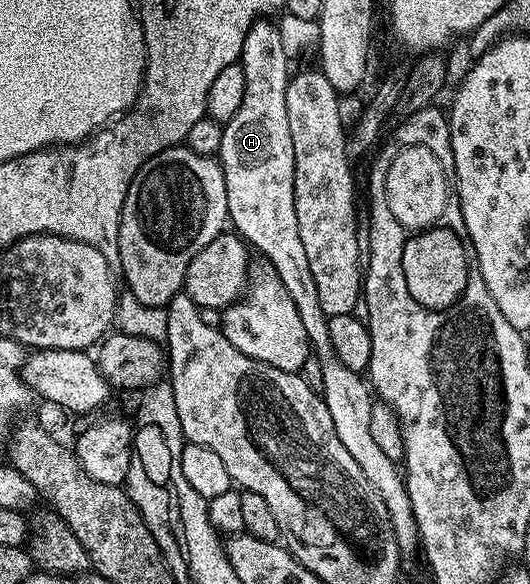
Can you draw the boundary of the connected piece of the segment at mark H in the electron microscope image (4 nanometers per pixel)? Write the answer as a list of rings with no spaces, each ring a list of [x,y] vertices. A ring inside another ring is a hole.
[[[268,18],[254,21],[250,30],[246,30],[246,42],[242,42],[242,54],[238,62],[242,66],[242,74],[246,74],[246,92],[242,94],[242,106],[238,106],[238,114],[234,114],[234,118],[230,118],[224,125],[222,146],[218,153],[220,169],[226,182],[231,227],[245,244],[260,251],[259,255],[275,270],[293,299],[302,326],[305,327],[309,347],[320,361],[324,381],[321,396],[330,411],[330,418],[333,418],[335,433],[354,462],[361,467],[366,480],[382,498],[401,557],[417,555],[420,535],[403,473],[399,465],[382,452],[370,433],[374,405],[371,387],[361,373],[346,367],[334,350],[330,339],[329,317],[318,302],[317,286],[310,271],[306,250],[303,249],[297,211],[294,210],[294,146],[286,111],[290,59],[282,47],[278,23]]]

